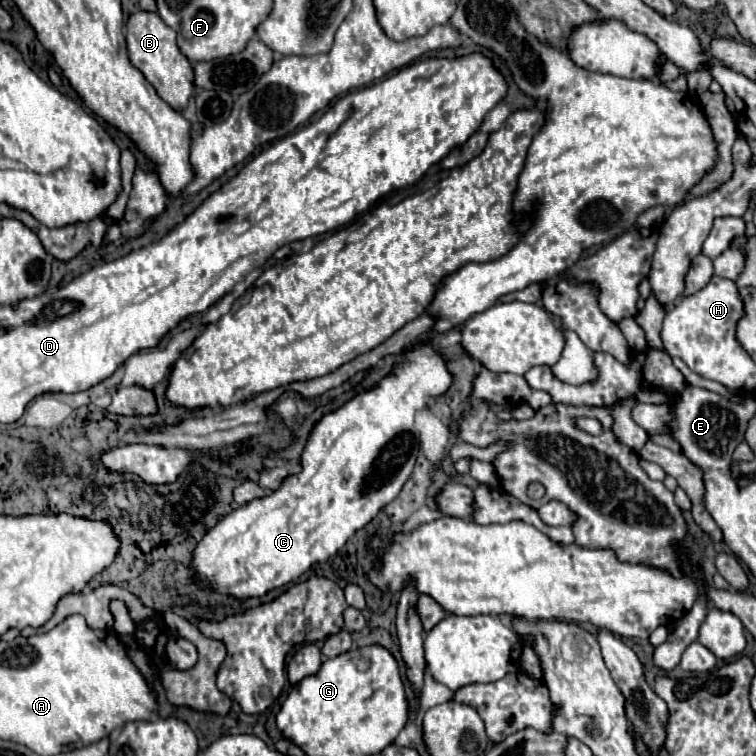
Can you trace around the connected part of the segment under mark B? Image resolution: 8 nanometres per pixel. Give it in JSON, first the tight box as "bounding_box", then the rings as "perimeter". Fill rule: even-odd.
{"bounding_box":[127,11,193,109],"perimeter":[[[137,11],[127,21],[127,51],[131,63],[145,75],[155,87],[157,95],[173,109],[185,109],[193,95],[193,69],[189,59],[181,55],[177,47],[177,33],[165,25],[165,21],[151,11]]]}

